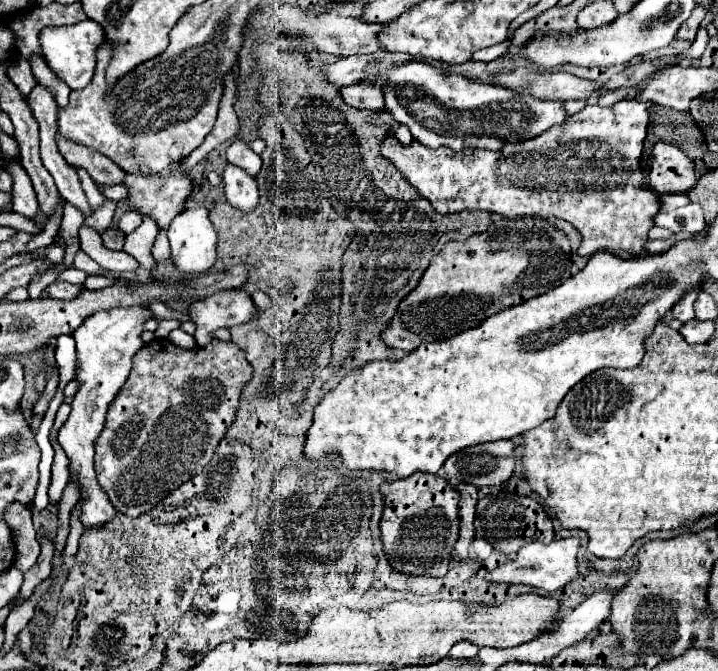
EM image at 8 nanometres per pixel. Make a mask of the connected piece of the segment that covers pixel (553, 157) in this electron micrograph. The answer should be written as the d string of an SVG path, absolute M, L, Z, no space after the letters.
M620 100L610 108L586 106L574 116L568 116L562 126L552 126L546 134L512 144L512 154L490 152L490 150L466 150L454 152L446 146L432 150L416 140L408 146L400 144L394 136L386 136L380 144L380 154L386 156L406 182L426 198L436 212L452 214L462 210L488 210L506 218L518 216L540 216L540 218L562 218L568 220L582 236L584 242L578 248L578 256L592 256L598 250L628 252L632 256L646 254L646 220L648 230L652 228L652 216L660 208L658 194L648 188L646 176L640 172L642 146L648 126L650 102Z

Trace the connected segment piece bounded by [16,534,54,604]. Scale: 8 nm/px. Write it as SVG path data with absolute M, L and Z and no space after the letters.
M46 534L42 540L40 540L40 546L42 546L42 552L40 552L40 558L38 562L24 574L24 584L16 596L16 604L22 604L26 598L30 598L30 594L34 592L34 588L44 580L44 578L50 578L52 574L52 558L54 558L54 544L52 544L52 538L50 534Z

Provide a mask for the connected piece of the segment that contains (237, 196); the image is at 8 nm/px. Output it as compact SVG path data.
M226 164L224 168L224 194L226 200L240 208L242 212L250 212L258 204L258 184L256 178L250 178L246 170L240 166Z

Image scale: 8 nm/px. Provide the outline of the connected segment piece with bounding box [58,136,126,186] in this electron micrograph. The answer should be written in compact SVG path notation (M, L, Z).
M58 136L58 150L66 158L68 164L84 168L92 176L92 180L98 184L106 184L106 186L120 184L122 178L126 176L126 172L122 168L118 168L112 160L108 160L100 152L96 152L92 148L78 146L78 144L68 142L60 136Z

